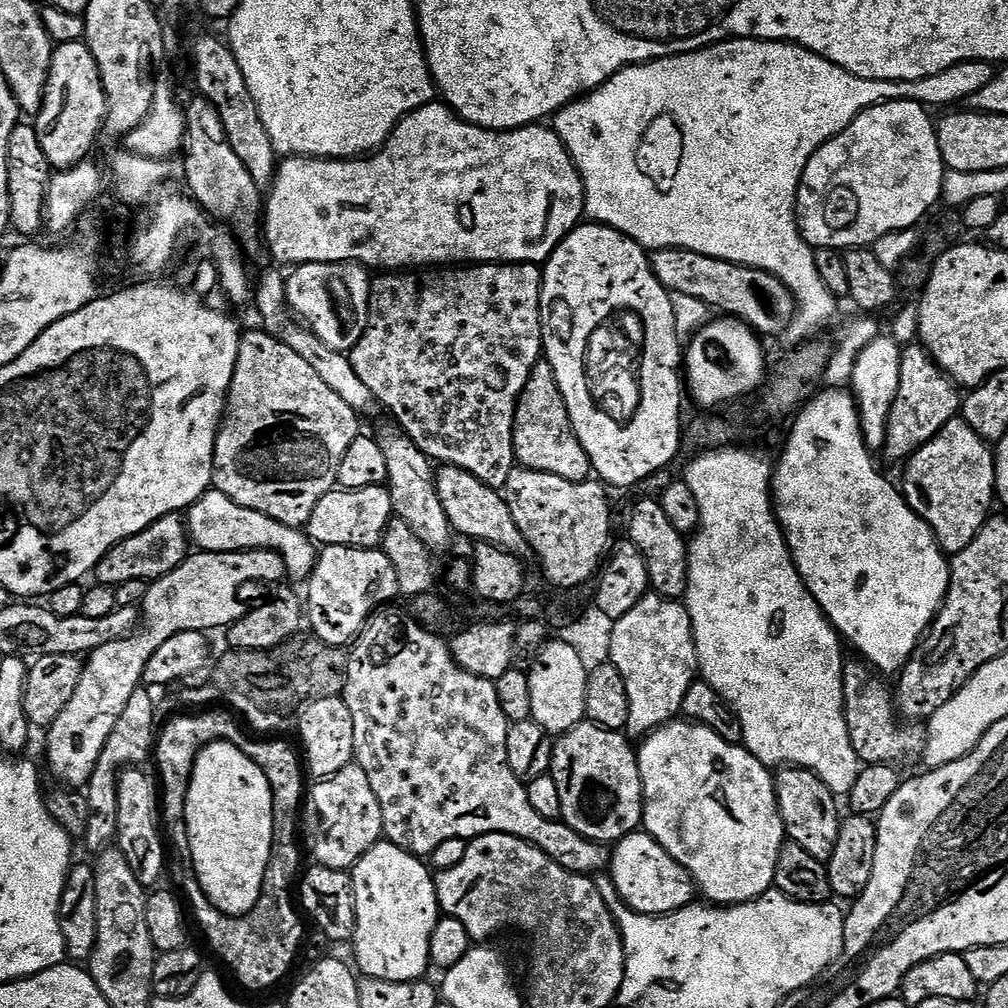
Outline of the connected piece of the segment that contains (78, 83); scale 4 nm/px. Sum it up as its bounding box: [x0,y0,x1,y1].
[34,39,106,170]

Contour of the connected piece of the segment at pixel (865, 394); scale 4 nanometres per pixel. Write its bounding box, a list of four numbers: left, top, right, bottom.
[850,334,901,450]

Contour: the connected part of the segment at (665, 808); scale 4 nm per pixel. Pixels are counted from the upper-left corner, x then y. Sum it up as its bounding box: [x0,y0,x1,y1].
[636,718,786,905]

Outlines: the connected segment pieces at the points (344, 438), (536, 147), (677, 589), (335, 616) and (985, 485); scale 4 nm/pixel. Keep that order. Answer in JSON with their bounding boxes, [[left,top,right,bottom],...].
[[212,331,361,529],[262,102,584,270],[627,499,688,601],[306,547,401,648],[902,418,998,552]]

